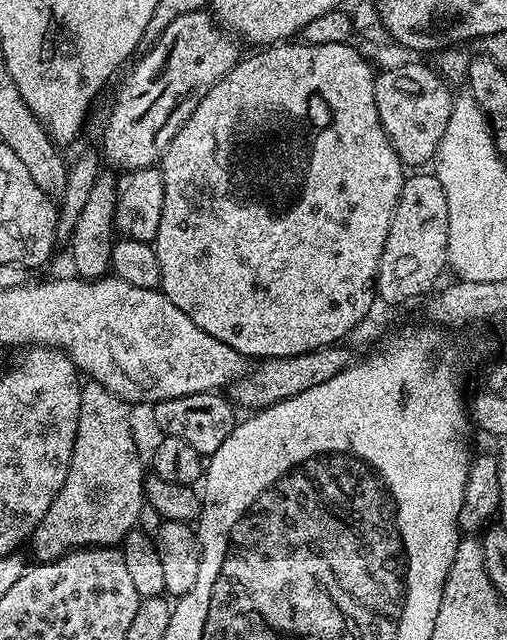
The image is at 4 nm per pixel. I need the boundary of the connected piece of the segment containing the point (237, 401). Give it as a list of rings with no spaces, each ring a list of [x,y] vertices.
[[[345,344],[326,346],[322,350],[313,350],[309,354],[300,354],[290,358],[267,358],[258,368],[246,369],[245,374],[228,386],[227,394],[234,407],[245,409],[245,412],[265,410],[271,404],[287,400],[291,396],[299,396],[299,392],[307,392],[307,388],[315,388],[315,384],[323,384],[323,380],[331,380],[331,376],[339,376],[339,372],[352,366],[355,361],[354,351]]]

